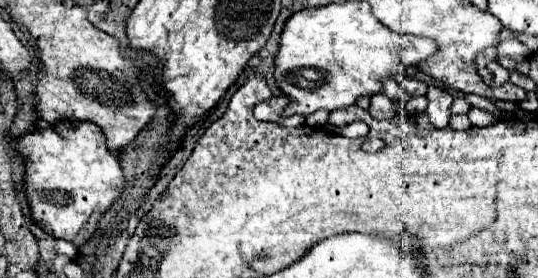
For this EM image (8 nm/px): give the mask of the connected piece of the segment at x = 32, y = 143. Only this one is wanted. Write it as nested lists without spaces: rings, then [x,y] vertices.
[[[79,122],[79,124],[55,124],[47,128],[37,128],[35,132],[23,136],[17,144],[17,150],[27,158],[27,180],[25,180],[25,192],[31,206],[31,214],[35,222],[49,232],[55,238],[67,240],[75,244],[77,248],[87,244],[91,236],[95,234],[99,220],[103,214],[111,208],[111,204],[121,196],[125,188],[125,176],[123,168],[119,164],[119,158],[109,152],[105,146],[105,136],[101,128],[97,128],[91,122]]]

